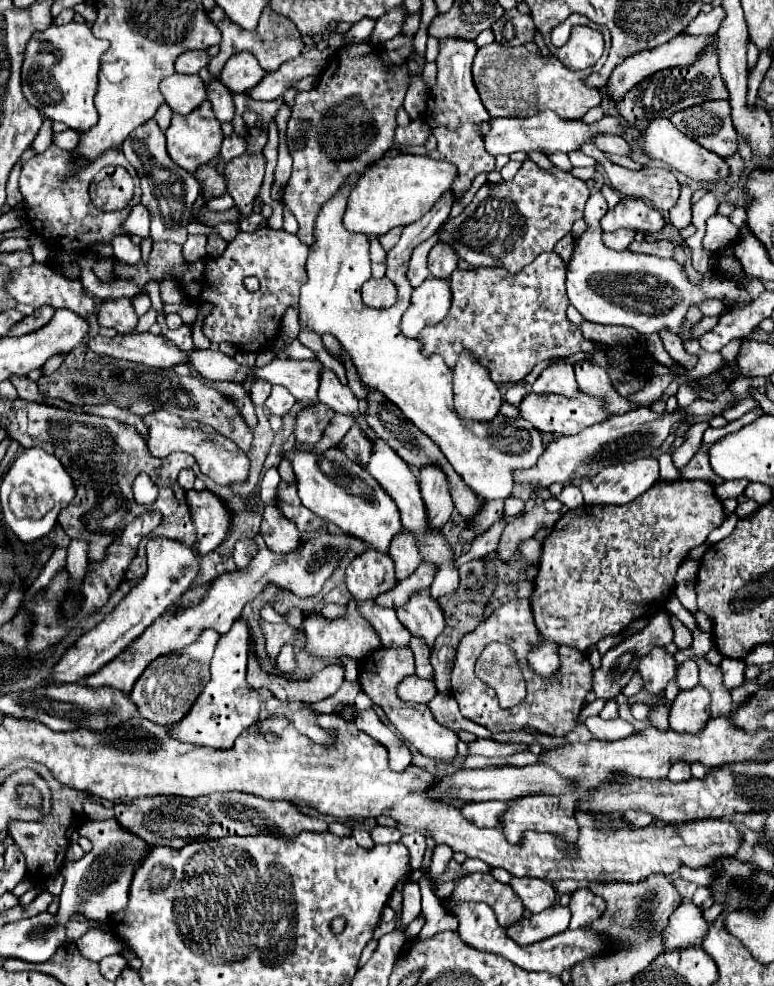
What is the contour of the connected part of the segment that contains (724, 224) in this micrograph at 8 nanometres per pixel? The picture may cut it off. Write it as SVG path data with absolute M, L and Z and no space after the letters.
M714 214L706 222L706 236L704 236L702 246L708 252L718 252L720 248L730 246L736 236L738 236L738 228L726 216Z

